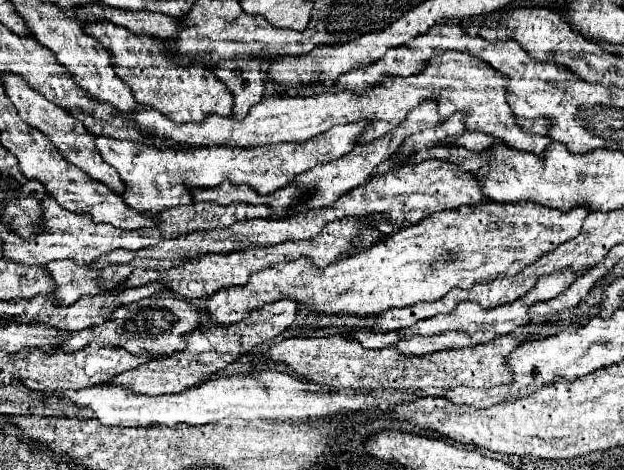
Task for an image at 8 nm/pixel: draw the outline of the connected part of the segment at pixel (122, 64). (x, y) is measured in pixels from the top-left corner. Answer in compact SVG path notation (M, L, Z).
M110 23L84 25L84 29L94 33L94 39L98 39L98 43L112 55L114 73L130 85L134 99L140 105L152 107L176 123L200 123L212 113L220 117L232 113L232 93L220 79L214 77L210 67L196 63L182 65L178 57L170 57L166 39L136 35Z

